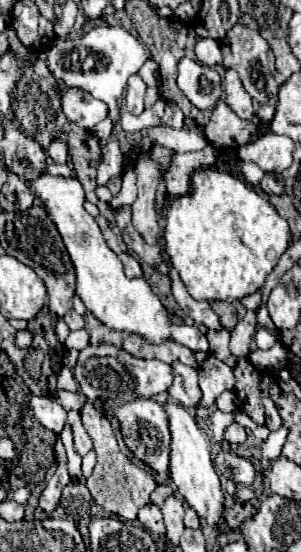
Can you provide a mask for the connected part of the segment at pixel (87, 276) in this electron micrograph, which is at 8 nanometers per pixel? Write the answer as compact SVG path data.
M40 174L32 180L32 192L42 200L50 218L54 220L72 264L76 268L76 294L84 302L86 310L92 312L102 324L126 334L138 334L150 344L162 344L166 340L178 342L190 350L208 352L208 340L196 326L178 326L164 310L160 298L152 292L144 278L126 278L120 258L108 248L96 220L84 210L84 190L76 178L62 178Z

